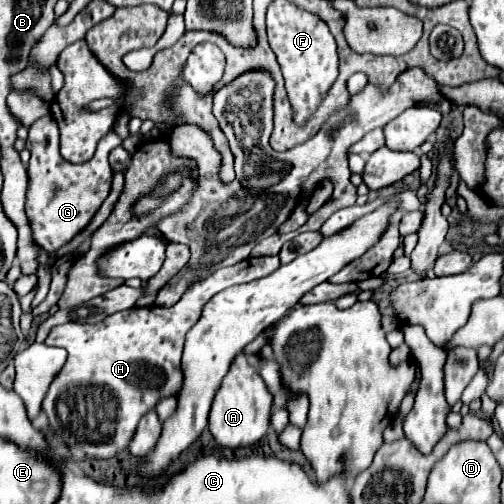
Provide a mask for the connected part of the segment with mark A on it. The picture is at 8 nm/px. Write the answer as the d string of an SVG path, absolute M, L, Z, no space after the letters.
M240 353L228 375L224 377L212 409L210 409L210 433L214 435L214 439L222 445L222 447L250 447L254 443L258 443L270 427L270 411L272 411L272 393L268 391L266 383L260 379L256 367L252 367L248 363L248 357L244 353Z

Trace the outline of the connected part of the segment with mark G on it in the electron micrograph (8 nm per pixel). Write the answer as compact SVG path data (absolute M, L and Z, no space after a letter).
M46 115L32 123L26 147L32 153L28 167L28 195L26 195L26 215L32 225L34 241L44 251L56 251L66 245L74 235L78 235L100 209L110 193L112 167L108 163L108 153L122 143L116 131L110 131L98 143L94 157L86 163L72 165L62 159L58 151L58 123Z

